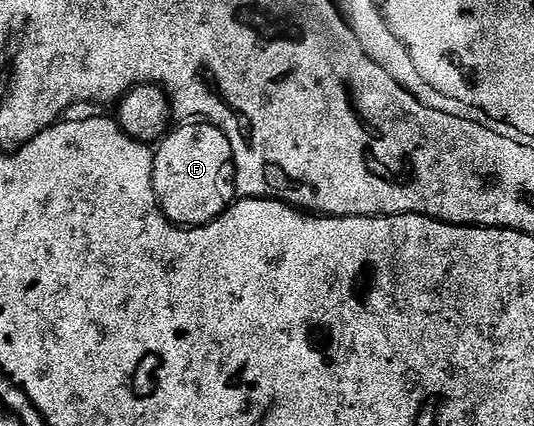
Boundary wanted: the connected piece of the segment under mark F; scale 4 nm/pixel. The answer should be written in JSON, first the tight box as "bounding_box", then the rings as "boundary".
{"bounding_box":[153,120,237,226],"boundary":[[[207,120],[186,121],[178,126],[167,132],[155,148],[153,191],[172,223],[202,226],[222,215],[237,196],[232,145],[220,128]]]}

